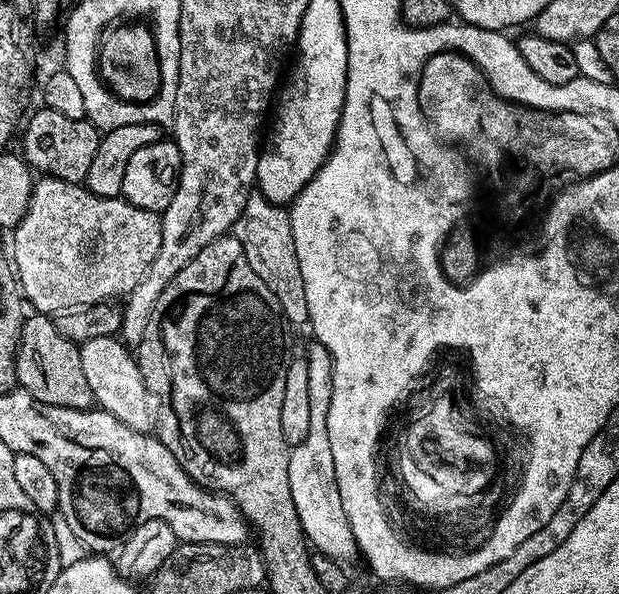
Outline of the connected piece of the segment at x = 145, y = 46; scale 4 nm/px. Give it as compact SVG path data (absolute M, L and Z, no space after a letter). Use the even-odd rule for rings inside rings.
M122 20L111 25L98 44L97 71L102 85L120 100L151 102L162 87L160 60L153 29L142 20Z

